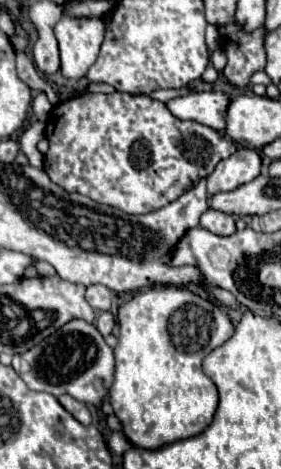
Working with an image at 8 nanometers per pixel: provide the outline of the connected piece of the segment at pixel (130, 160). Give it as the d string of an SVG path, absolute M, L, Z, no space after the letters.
M85 93L85 95L79 95L79 97L73 97L69 101L63 101L59 105L53 107L53 111L49 113L49 119L47 119L47 129L45 129L45 137L49 141L49 151L45 155L45 163L43 163L43 169L45 173L51 177L51 181L55 181L59 187L67 189L69 193L81 193L93 201L99 201L99 203L105 203L105 205L111 205L111 207L117 207L125 213L133 213L133 215L139 215L139 213L149 213L149 211L155 211L155 209L161 209L165 205L169 205L171 201L175 201L177 197L181 197L185 191L193 189L201 179L207 179L215 165L223 159L227 159L229 155L233 155L237 151L235 143L231 139L227 139L221 131L215 131L211 127L205 127L197 121L183 121L183 119L177 119L169 107L157 99L151 99L147 95L129 95L129 93Z

